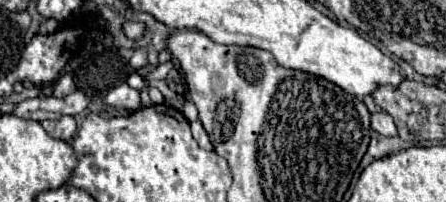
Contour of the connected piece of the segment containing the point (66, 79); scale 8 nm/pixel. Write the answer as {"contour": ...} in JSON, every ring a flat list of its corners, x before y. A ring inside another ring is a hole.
{"contour":[[62,74,62,76,58,78,58,86,56,86,56,90,54,90,54,96,56,96,56,98,64,98,64,96,68,96,68,94,74,92,74,90,76,90,76,86,74,86,72,76,70,76,70,74]]}

